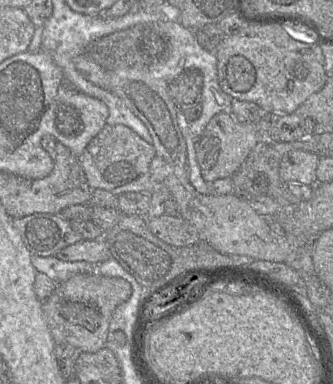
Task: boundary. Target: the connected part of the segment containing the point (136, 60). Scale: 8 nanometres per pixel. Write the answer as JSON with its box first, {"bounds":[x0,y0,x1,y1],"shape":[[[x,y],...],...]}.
{"bounds":[83,19,233,138],"shape":[[[161,19],[154,23],[140,23],[114,32],[91,42],[83,54],[107,71],[146,68],[155,77],[162,78],[168,83],[186,70],[200,70],[203,75],[203,87],[199,101],[202,113],[197,120],[189,123],[194,138],[203,133],[214,115],[223,111],[231,112],[233,98],[226,94],[219,85],[217,58],[214,52],[203,49],[197,42],[194,31],[183,27],[178,20]]]}

